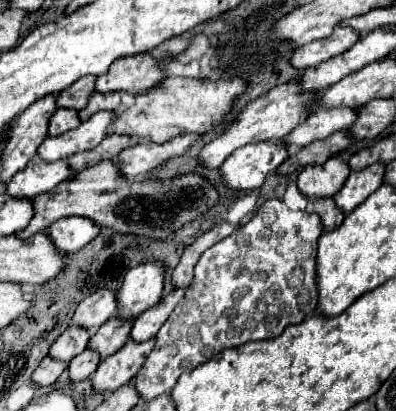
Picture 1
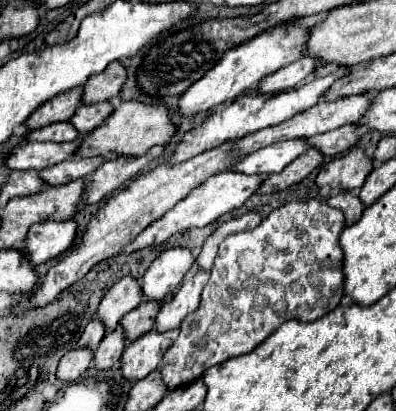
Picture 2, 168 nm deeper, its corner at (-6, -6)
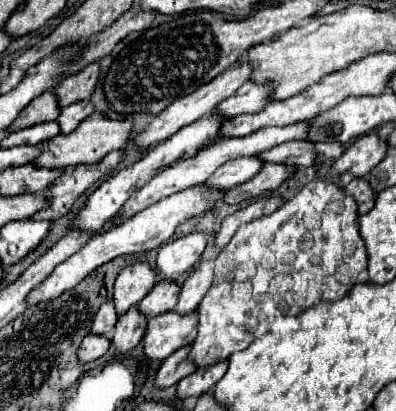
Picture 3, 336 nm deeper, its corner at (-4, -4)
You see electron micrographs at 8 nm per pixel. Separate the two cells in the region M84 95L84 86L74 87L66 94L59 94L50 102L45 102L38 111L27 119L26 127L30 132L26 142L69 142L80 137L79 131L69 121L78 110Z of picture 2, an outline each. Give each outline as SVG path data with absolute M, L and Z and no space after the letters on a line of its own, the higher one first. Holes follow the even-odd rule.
M84 86L74 87L74 90L69 90L66 94L59 94L50 102L45 102L38 111L27 119L26 127L30 130L40 129L47 125L52 125L58 122L67 122L75 110L78 110L84 95Z
M70 121L58 122L52 125L41 127L40 129L30 130L26 136L26 142L69 142L80 137L79 131Z

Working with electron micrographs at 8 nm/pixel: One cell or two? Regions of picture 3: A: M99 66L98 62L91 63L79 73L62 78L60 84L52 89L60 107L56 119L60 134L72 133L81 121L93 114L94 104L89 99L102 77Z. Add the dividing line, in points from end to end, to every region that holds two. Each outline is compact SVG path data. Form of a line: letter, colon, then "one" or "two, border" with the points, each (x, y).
A: two, border (88, 100), (79, 100), (60, 108)

